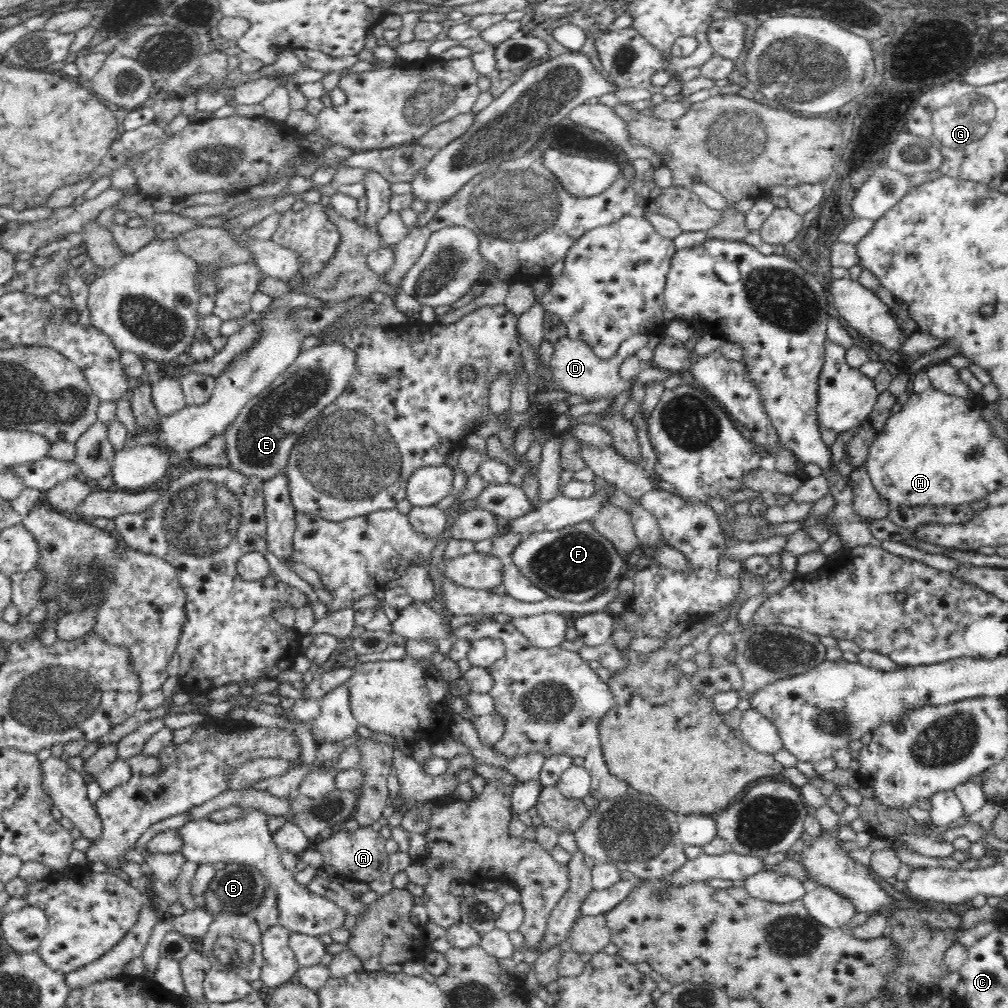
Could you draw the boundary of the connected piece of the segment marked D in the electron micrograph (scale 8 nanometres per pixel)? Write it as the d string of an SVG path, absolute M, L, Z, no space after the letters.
M648 333L634 334L625 340L616 351L616 354L608 360L598 357L594 350L581 340L572 340L570 337L559 338L554 343L554 357L551 361L551 372L554 376L556 387L570 394L578 394L584 398L584 402L598 402L602 398L617 397L631 385L620 378L620 366L628 358L636 354L640 348L648 344Z

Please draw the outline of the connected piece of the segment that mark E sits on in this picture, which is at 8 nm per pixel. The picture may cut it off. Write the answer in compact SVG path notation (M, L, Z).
M343 341L332 342L332 344L322 342L309 350L302 350L298 354L298 359L272 385L256 398L248 401L236 420L221 434L225 438L229 467L246 476L261 478L263 481L284 473L292 447L296 444L304 427L344 392L355 368L355 352L344 346Z

